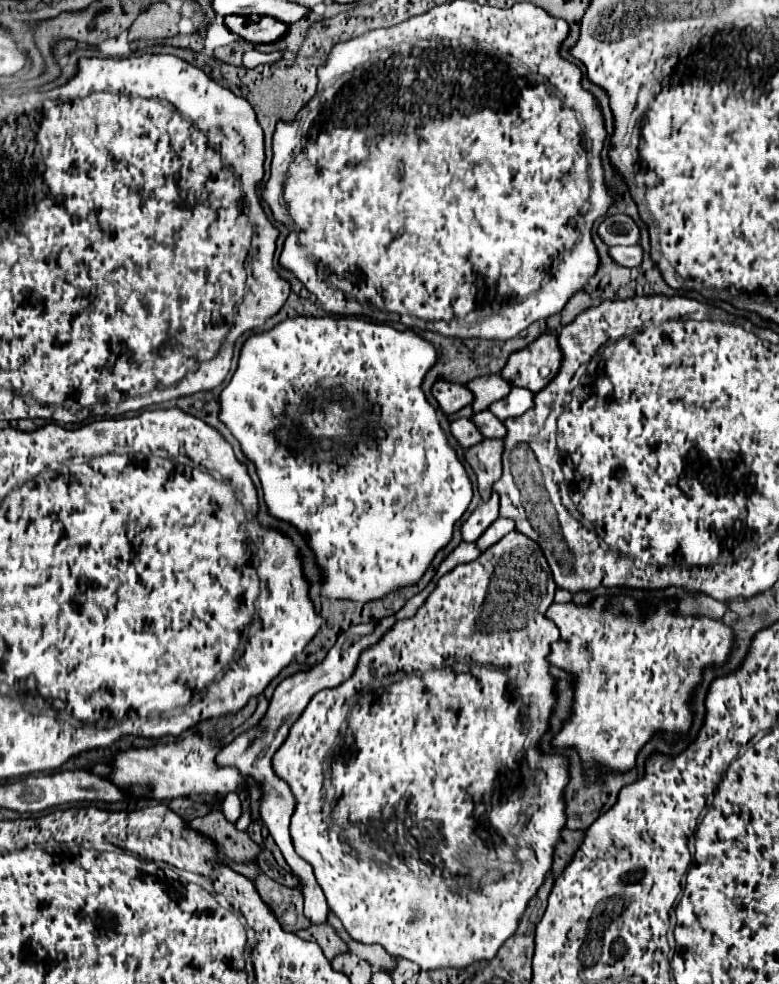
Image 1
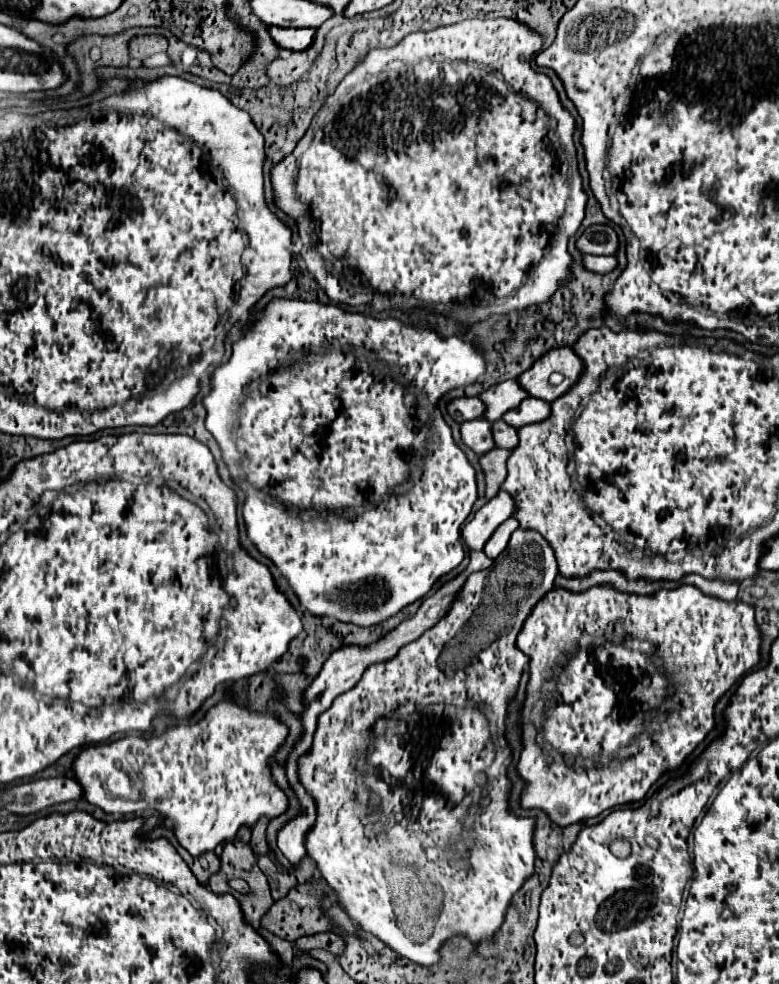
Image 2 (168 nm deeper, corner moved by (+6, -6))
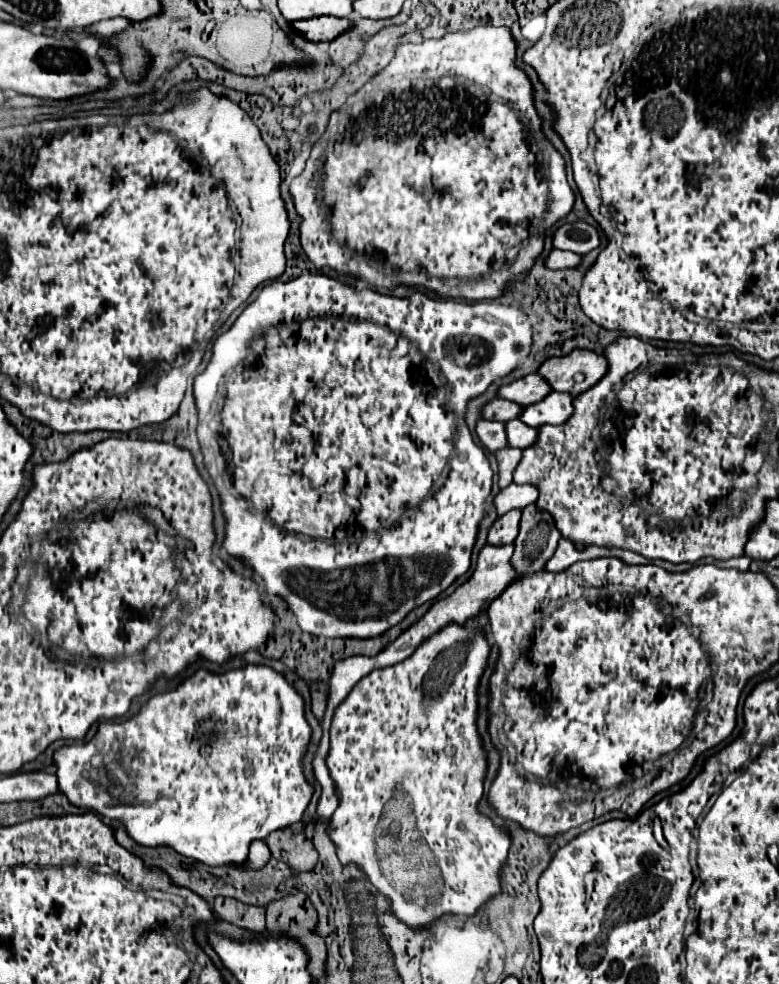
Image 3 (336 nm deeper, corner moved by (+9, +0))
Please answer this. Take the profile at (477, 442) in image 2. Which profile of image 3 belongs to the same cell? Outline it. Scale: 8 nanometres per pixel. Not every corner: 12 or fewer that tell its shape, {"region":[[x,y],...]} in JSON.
{"region":[[480,419],[476,435],[488,451],[508,445],[504,423]]}

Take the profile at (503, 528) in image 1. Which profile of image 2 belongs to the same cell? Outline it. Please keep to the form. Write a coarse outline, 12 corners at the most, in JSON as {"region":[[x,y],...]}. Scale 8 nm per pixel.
{"region":[[515,517],[507,519],[491,535],[483,551],[491,559],[499,557],[519,527]]}

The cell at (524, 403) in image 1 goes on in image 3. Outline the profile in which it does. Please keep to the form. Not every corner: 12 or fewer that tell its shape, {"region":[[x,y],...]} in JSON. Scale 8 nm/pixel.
{"region":[[548,393],[522,409],[528,427],[560,425],[572,415],[572,395]]}

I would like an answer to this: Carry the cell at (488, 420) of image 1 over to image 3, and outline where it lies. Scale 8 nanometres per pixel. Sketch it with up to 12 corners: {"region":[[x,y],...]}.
{"region":[[518,419],[506,423],[508,445],[526,449],[536,441],[536,429]]}

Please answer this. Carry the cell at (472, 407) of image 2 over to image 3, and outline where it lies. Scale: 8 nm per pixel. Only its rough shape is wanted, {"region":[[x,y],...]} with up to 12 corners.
{"region":[[492,399],[482,407],[484,419],[510,421],[520,415],[520,405]]}

